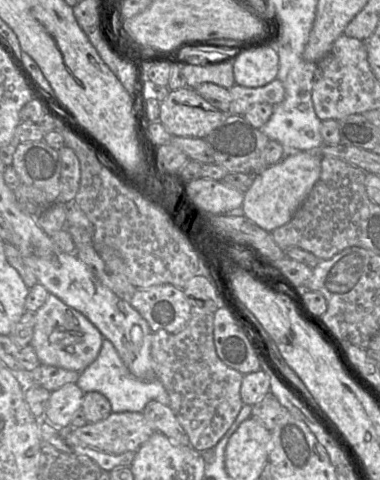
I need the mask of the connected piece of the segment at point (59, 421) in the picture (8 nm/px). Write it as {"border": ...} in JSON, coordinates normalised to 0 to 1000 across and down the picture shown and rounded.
{"border":[[[197,798],[134,815],[116,873],[147,890],[184,888],[197,858],[213,850],[221,821]]]}

